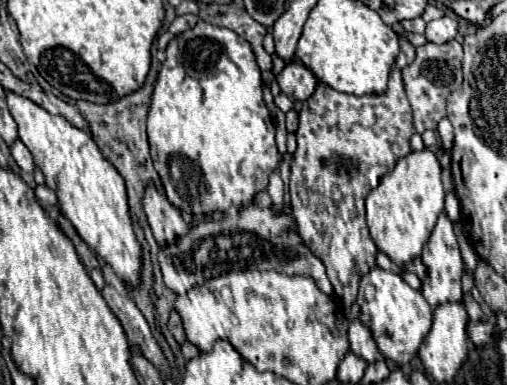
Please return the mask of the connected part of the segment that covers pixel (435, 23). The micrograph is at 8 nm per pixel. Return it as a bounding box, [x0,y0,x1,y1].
[426,16,458,44]

